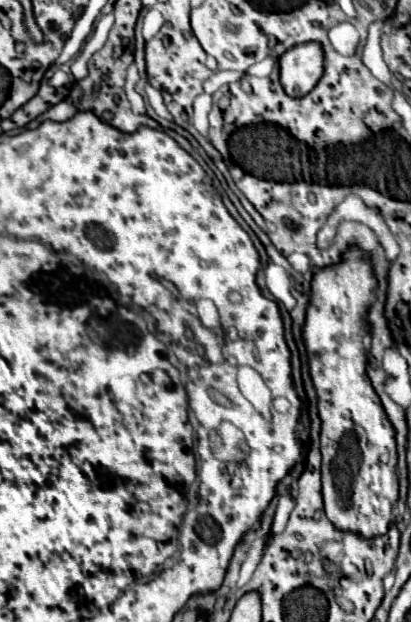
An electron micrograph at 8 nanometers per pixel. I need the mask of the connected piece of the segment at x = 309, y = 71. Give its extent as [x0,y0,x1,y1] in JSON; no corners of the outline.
[280,41,324,97]

